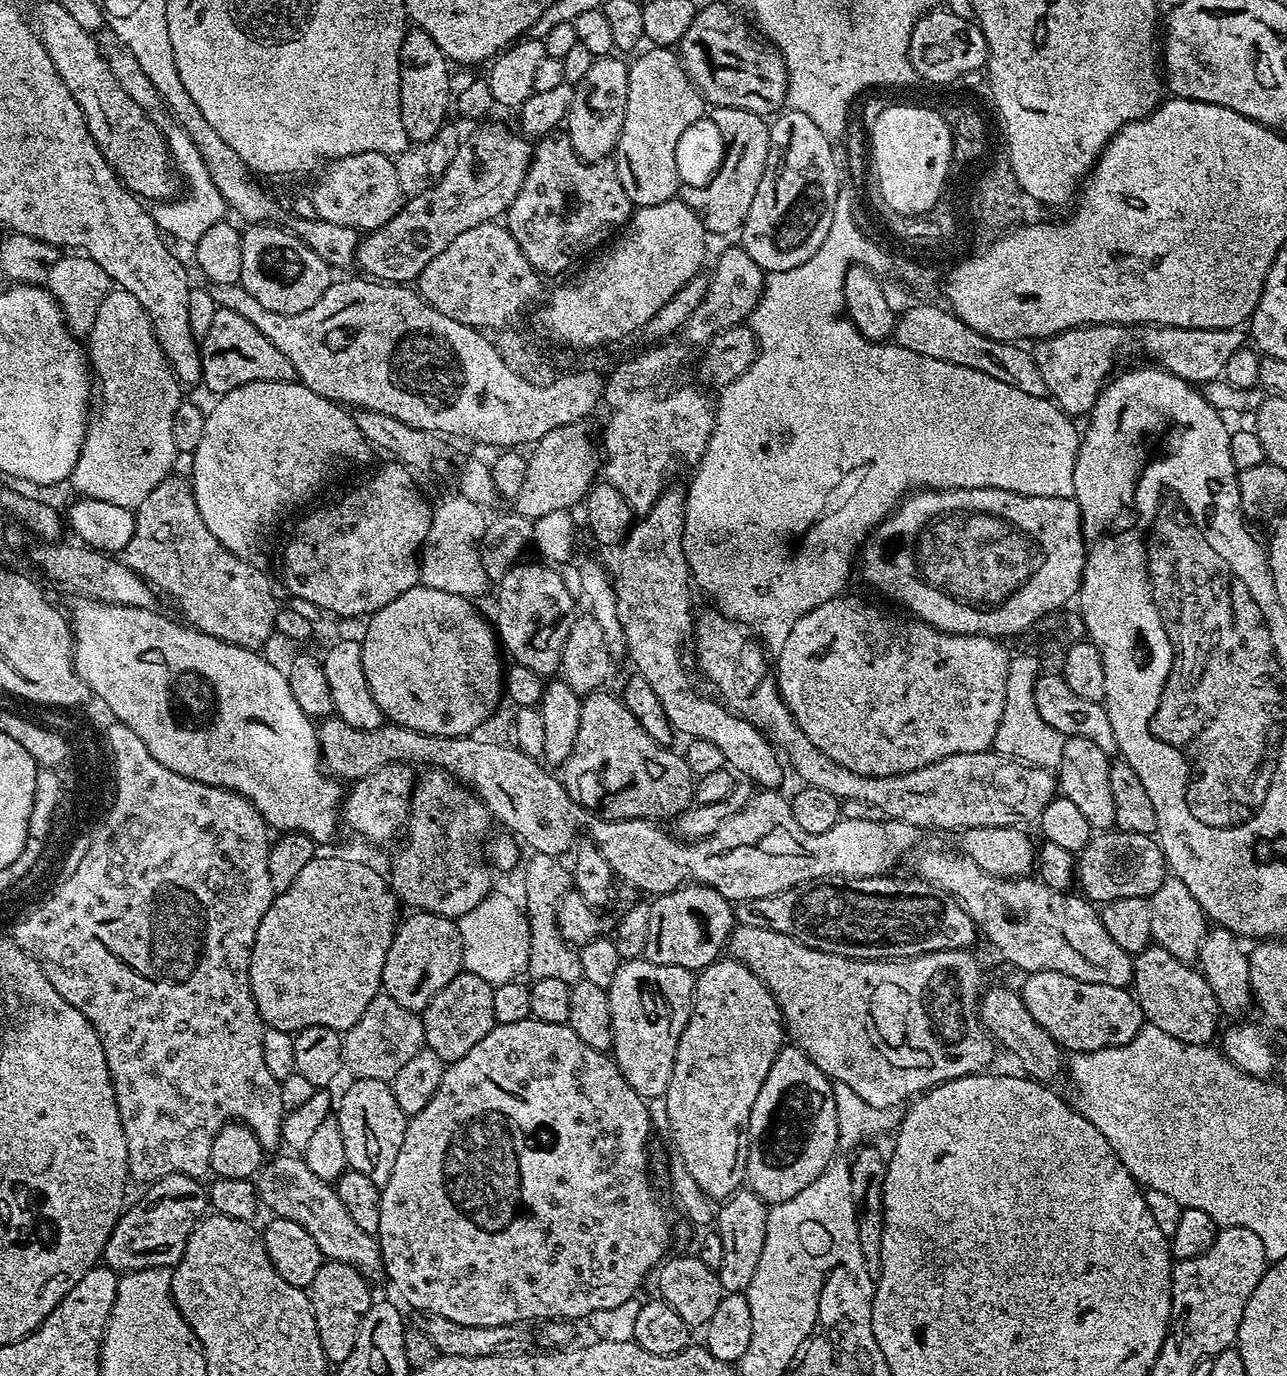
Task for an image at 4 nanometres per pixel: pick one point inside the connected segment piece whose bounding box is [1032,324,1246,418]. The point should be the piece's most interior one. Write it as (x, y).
(1076, 364)

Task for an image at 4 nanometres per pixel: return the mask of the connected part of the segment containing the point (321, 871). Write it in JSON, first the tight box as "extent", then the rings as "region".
{"extent":[248,854,402,1034],"region":[[[324,854],[306,862],[298,878],[294,878],[294,886],[279,893],[262,922],[258,922],[248,973],[250,990],[265,1025],[293,1034],[310,1026],[326,1026],[341,1034],[349,1032],[354,1022],[366,1014],[366,1006],[381,995],[386,950],[390,950],[401,916],[402,905],[385,873],[383,876],[378,869]]]}

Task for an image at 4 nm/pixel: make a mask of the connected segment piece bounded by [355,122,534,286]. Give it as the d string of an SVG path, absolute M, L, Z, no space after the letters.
M484 122L473 127L476 129L461 139L458 154L451 159L446 172L435 181L436 185L418 193L413 200L411 197L401 207L400 212L394 214L394 218L390 218L390 222L386 222L381 228L369 231L361 239L359 247L356 248L355 267L361 268L364 271L361 273L365 277L377 282L411 285L419 281L422 270L426 270L426 266L430 266L430 262L434 262L434 258L438 258L438 254L442 254L442 250L446 250L446 246L454 242L458 234L466 234L466 230L474 230L474 226L479 224L499 221L507 213L514 198L518 198L518 190L522 190L522 182L528 173L534 148L519 131L511 132L504 124L492 123Z

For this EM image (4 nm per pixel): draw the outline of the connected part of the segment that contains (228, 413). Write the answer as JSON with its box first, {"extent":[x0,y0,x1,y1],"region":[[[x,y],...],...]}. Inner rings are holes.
{"extent":[190,380,370,560],"region":[[[287,380],[246,382],[246,386],[238,386],[238,390],[230,390],[215,402],[217,404],[212,409],[209,407],[206,412],[206,430],[202,434],[202,442],[198,442],[196,451],[191,453],[190,456],[190,460],[192,460],[190,483],[194,490],[194,498],[198,502],[198,514],[202,514],[202,522],[206,522],[206,526],[210,526],[210,534],[214,534],[214,538],[218,538],[218,542],[222,542],[222,546],[226,546],[226,550],[230,550],[234,555],[240,556],[244,560],[252,560],[255,557],[254,554],[259,550],[260,543],[271,534],[272,527],[276,524],[276,519],[283,512],[288,512],[291,508],[296,508],[299,504],[306,503],[311,498],[312,492],[318,491],[335,474],[336,468],[342,467],[343,464],[364,464],[368,460],[370,445],[358,430],[353,417],[351,415],[347,416],[344,413],[347,411],[337,404],[335,400],[327,400],[324,396],[314,394],[314,390],[310,390],[306,385],[299,382],[289,382]],[[340,427],[344,427],[340,432],[341,438],[344,439],[341,444],[336,441],[336,431]]]}

